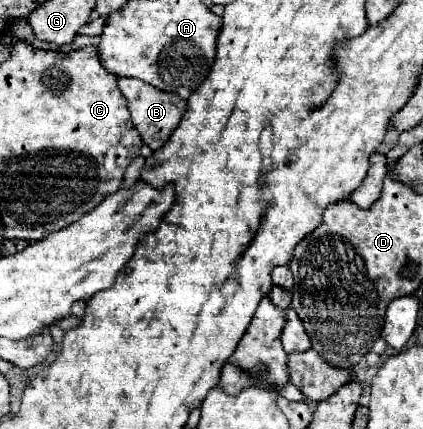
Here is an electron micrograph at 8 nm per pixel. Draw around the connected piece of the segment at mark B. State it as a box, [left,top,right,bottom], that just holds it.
[119,78,187,150]

